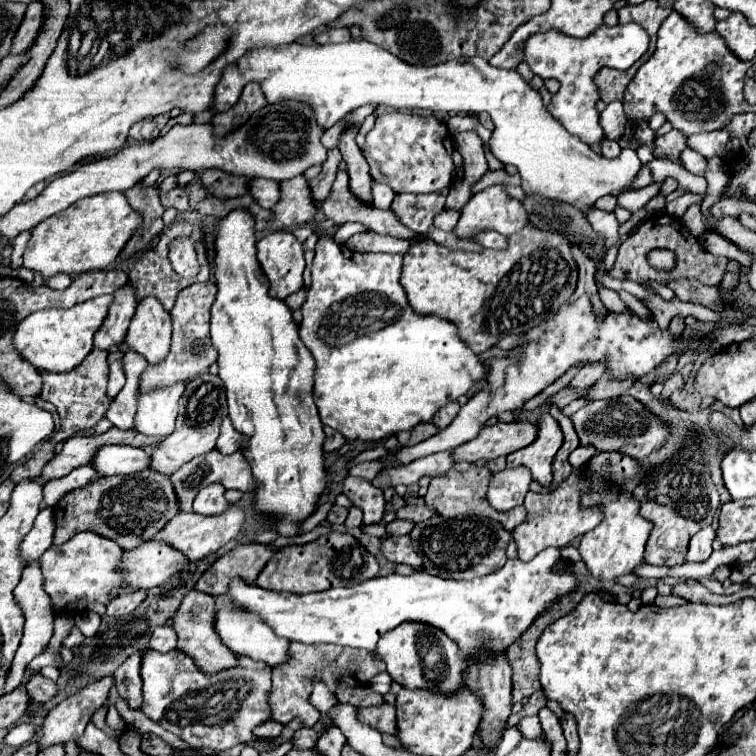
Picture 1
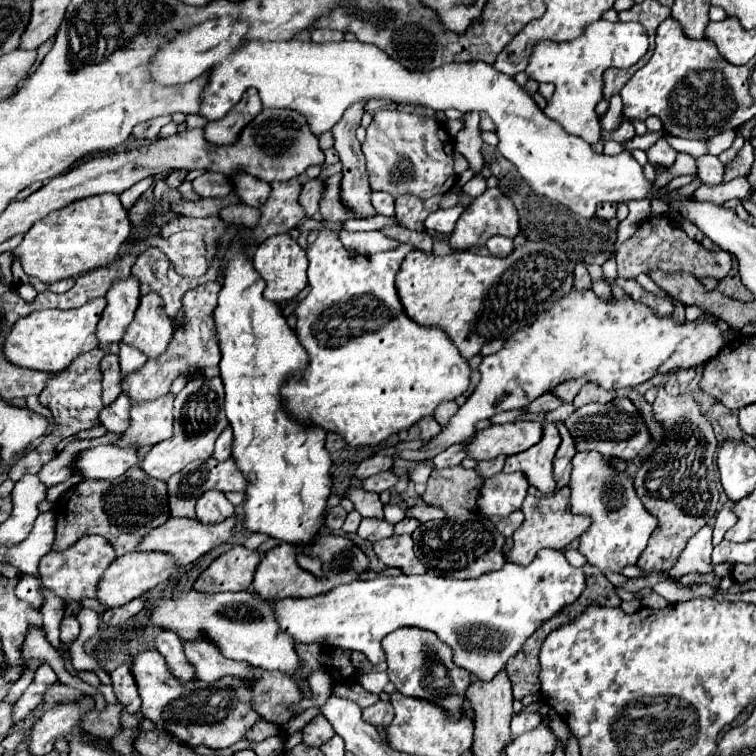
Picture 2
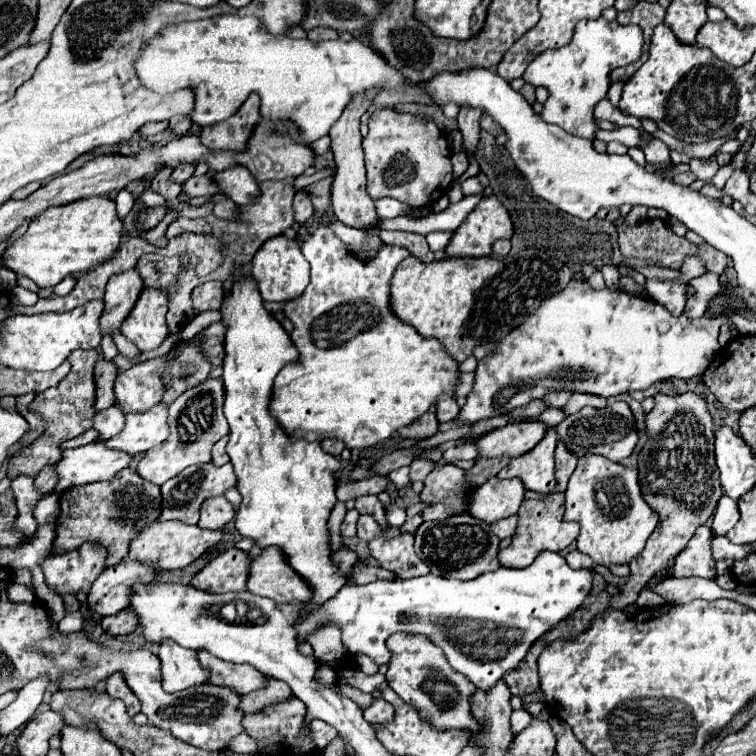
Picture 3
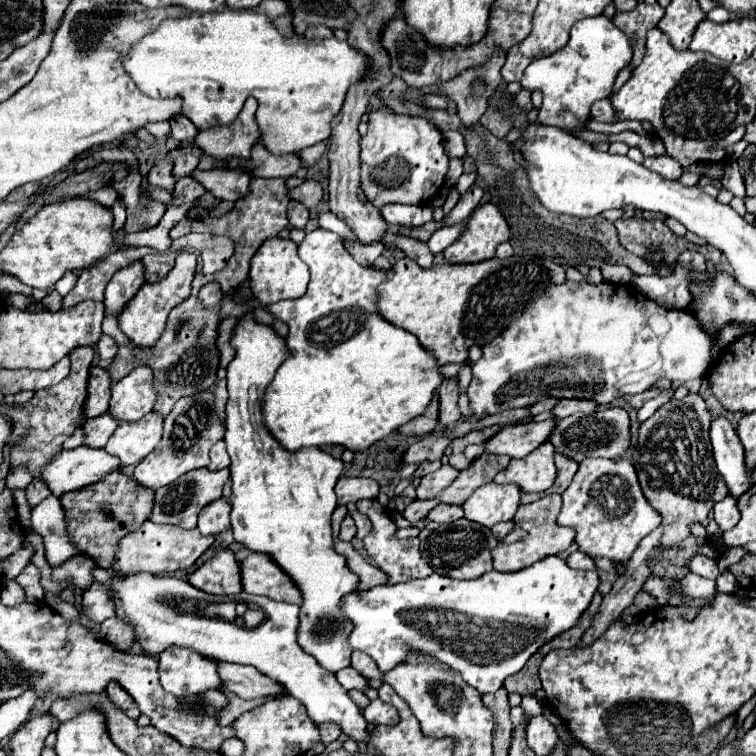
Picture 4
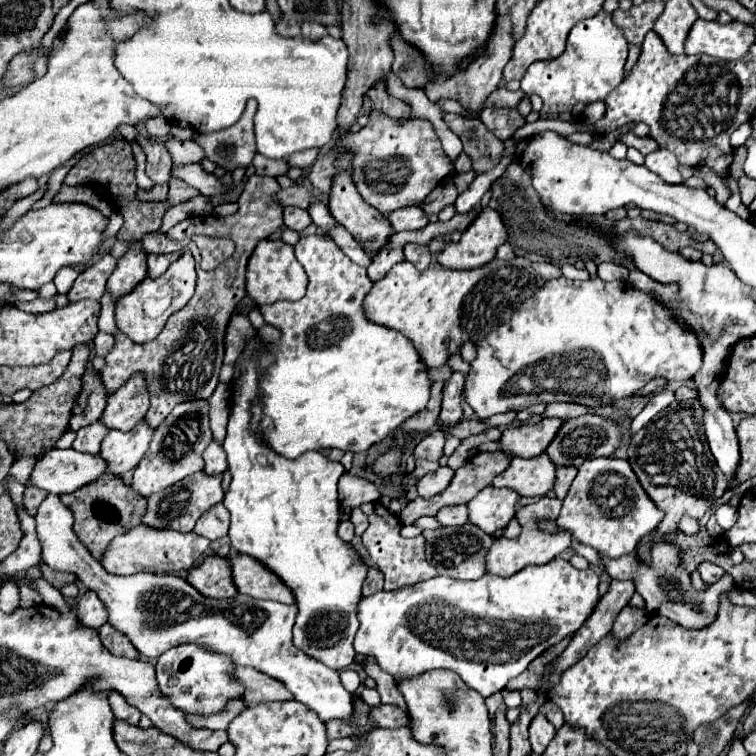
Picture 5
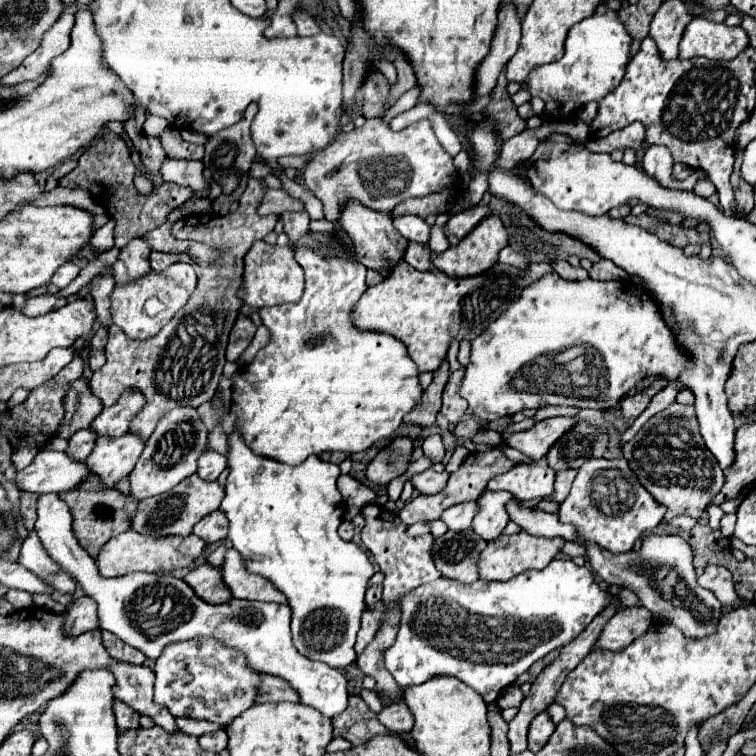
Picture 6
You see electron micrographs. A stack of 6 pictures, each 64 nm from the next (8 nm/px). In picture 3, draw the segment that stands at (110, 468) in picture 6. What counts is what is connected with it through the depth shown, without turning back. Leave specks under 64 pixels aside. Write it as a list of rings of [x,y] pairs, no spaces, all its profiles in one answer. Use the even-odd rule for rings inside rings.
[[[156,404],[148,412],[136,412],[126,416],[126,428],[106,440],[108,448],[118,448],[128,454],[146,452],[168,438],[168,406]]]

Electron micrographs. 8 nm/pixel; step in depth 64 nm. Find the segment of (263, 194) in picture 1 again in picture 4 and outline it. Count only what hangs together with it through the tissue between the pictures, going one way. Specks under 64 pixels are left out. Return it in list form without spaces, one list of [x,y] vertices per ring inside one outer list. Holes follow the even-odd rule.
[[[218,168],[218,170],[208,170],[208,172],[194,170],[192,178],[198,180],[218,200],[228,200],[228,202],[240,200],[240,196],[244,196],[244,192],[248,192],[248,184],[252,180],[252,176],[240,168],[236,168],[236,170]]]

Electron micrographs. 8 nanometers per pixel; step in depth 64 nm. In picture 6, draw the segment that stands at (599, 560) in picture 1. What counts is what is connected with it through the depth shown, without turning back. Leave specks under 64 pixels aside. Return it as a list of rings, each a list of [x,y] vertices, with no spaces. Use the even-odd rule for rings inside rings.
[[[592,458],[580,466],[572,490],[562,502],[560,522],[572,524],[584,540],[612,554],[622,554],[632,550],[634,542],[642,538],[644,532],[656,528],[664,518],[664,512],[666,508],[660,506],[638,482],[626,458]]]

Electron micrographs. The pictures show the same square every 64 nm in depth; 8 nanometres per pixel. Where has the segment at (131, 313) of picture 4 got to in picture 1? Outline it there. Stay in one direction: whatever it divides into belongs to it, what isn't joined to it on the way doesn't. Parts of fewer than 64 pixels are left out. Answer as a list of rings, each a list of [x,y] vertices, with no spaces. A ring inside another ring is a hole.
[[[144,298],[130,322],[126,342],[142,354],[150,364],[160,364],[168,356],[172,338],[172,320],[162,304],[154,298]]]

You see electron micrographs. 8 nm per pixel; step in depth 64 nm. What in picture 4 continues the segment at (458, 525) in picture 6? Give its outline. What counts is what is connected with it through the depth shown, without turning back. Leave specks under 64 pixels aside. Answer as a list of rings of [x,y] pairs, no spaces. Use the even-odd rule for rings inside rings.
[[[438,504],[436,508],[432,508],[432,512],[426,516],[426,520],[432,520],[432,522],[454,522],[458,518],[464,516],[464,510],[462,506],[452,506],[452,504]]]

